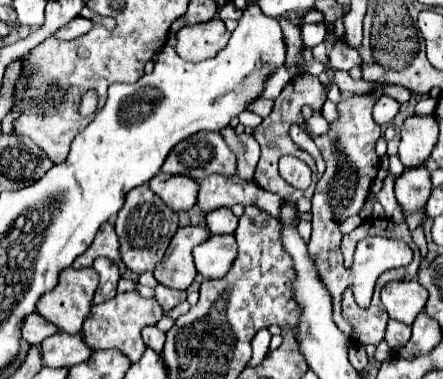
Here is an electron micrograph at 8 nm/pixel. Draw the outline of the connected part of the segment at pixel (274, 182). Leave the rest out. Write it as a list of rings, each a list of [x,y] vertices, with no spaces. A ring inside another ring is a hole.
[[[301,73],[301,75],[297,75],[293,81],[289,81],[287,87],[281,91],[281,95],[275,99],[275,107],[273,107],[271,115],[265,117],[263,123],[255,129],[255,139],[257,139],[259,145],[261,145],[261,159],[259,159],[259,163],[257,163],[255,181],[257,181],[263,189],[269,189],[271,193],[281,195],[283,199],[293,199],[295,203],[297,203],[301,197],[307,197],[307,199],[313,197],[313,187],[315,187],[315,185],[311,185],[307,191],[297,191],[297,189],[293,189],[291,185],[287,185],[287,183],[279,177],[279,173],[277,173],[277,161],[279,161],[281,155],[293,155],[293,157],[299,157],[301,161],[305,161],[305,163],[313,169],[313,173],[317,171],[313,157],[307,155],[305,151],[301,151],[301,149],[291,141],[289,129],[291,129],[291,125],[295,125],[295,123],[299,125],[299,123],[305,121],[305,119],[303,119],[303,113],[301,113],[303,107],[311,107],[313,111],[319,111],[319,109],[323,107],[325,99],[327,99],[327,93],[325,93],[323,85],[319,83],[319,79],[317,79],[315,75],[309,75],[309,73]]]

